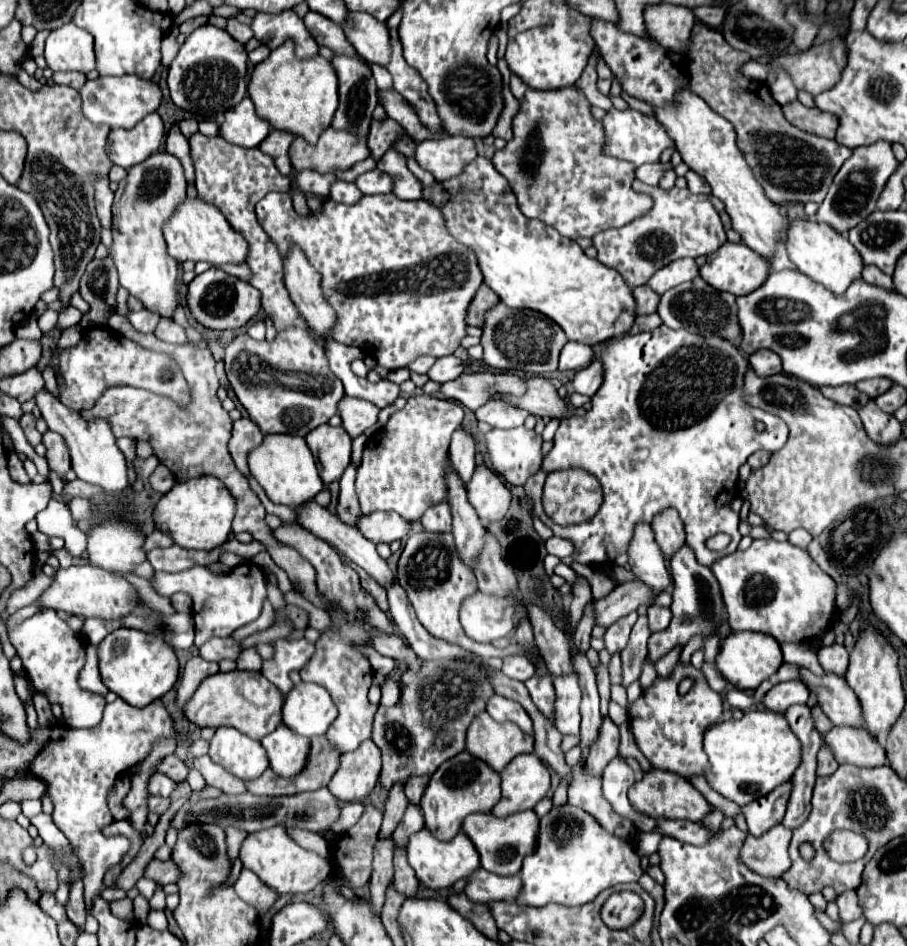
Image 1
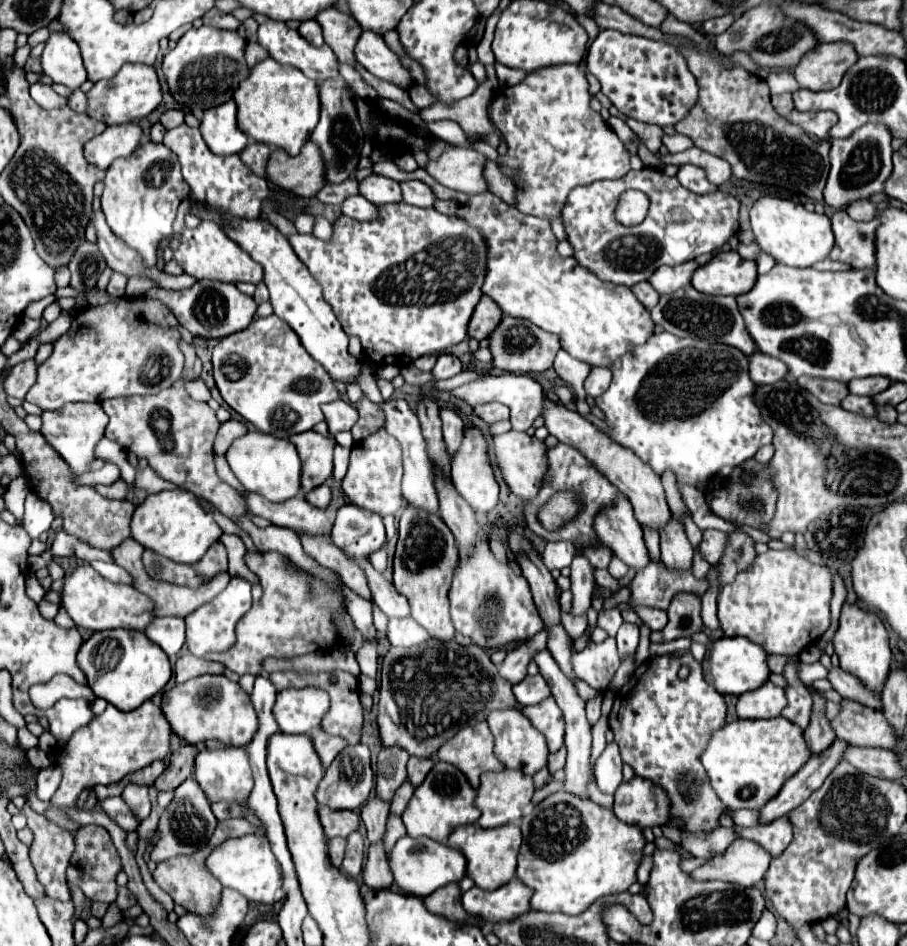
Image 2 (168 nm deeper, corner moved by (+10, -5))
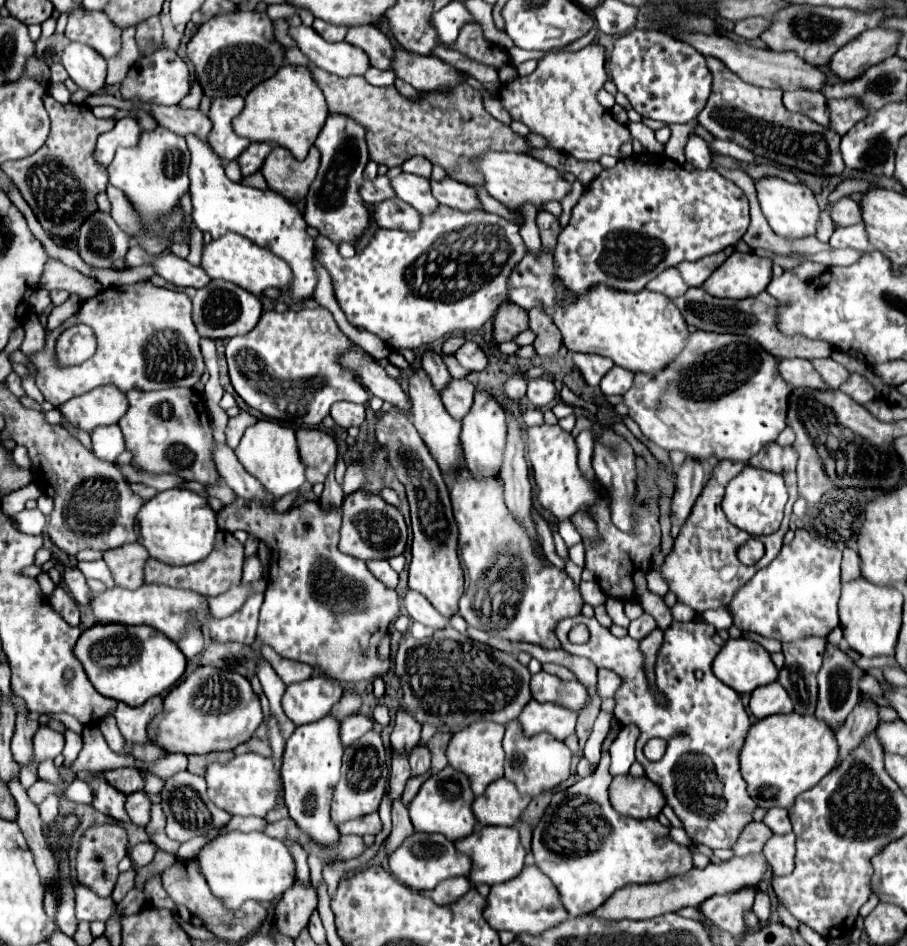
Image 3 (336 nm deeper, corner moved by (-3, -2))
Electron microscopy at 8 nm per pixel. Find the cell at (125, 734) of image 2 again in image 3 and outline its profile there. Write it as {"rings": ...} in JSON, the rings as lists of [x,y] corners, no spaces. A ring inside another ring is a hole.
{"rings":[[[154,696],[150,698],[146,704],[132,708],[124,702],[118,702],[118,708],[114,712],[118,728],[126,740],[126,752],[120,752],[126,758],[132,758],[132,746],[136,744],[148,744],[150,736],[148,736],[148,724],[154,720],[154,716],[158,716],[162,712],[164,700],[162,696]]]}

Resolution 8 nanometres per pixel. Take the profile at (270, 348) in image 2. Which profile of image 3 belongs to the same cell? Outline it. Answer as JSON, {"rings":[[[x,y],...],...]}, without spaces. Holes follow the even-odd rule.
{"rings":[[[322,306],[286,312],[268,310],[252,332],[234,336],[226,344],[232,386],[250,408],[264,416],[292,430],[316,428],[330,414],[334,402],[348,400],[364,404],[370,398],[356,376],[344,372],[336,360],[336,352],[340,352],[344,344],[348,344],[348,338]]]}

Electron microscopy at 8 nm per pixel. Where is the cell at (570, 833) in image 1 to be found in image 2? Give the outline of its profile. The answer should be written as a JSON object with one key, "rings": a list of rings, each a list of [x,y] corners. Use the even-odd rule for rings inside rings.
{"rings":[[[557,791],[523,815],[523,843],[517,859],[517,877],[535,889],[531,909],[545,913],[579,915],[599,897],[627,891],[637,883],[645,835],[637,825],[627,825],[613,811]]]}

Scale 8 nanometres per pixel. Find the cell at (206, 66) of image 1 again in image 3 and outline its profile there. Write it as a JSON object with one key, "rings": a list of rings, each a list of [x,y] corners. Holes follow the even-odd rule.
{"rings":[[[234,12],[234,14],[220,14],[210,18],[198,28],[198,32],[186,44],[186,58],[192,62],[198,84],[202,86],[204,94],[210,100],[220,96],[246,96],[256,84],[270,78],[284,64],[282,46],[272,36],[272,20],[266,14],[258,14],[258,12]]]}

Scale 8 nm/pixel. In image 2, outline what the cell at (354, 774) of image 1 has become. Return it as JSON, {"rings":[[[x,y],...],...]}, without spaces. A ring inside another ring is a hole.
{"rings":[[[357,743],[355,747],[347,745],[337,755],[337,759],[331,763],[323,781],[319,783],[317,803],[327,805],[331,809],[359,809],[367,801],[371,787],[373,787],[373,771],[371,771],[367,745],[363,745],[363,743]]]}

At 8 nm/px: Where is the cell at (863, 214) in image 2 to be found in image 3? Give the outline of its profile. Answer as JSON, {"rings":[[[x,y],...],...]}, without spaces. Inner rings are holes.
{"rings":[[[842,198],[832,206],[832,220],[836,226],[850,226],[862,222],[862,206],[852,198]]]}

